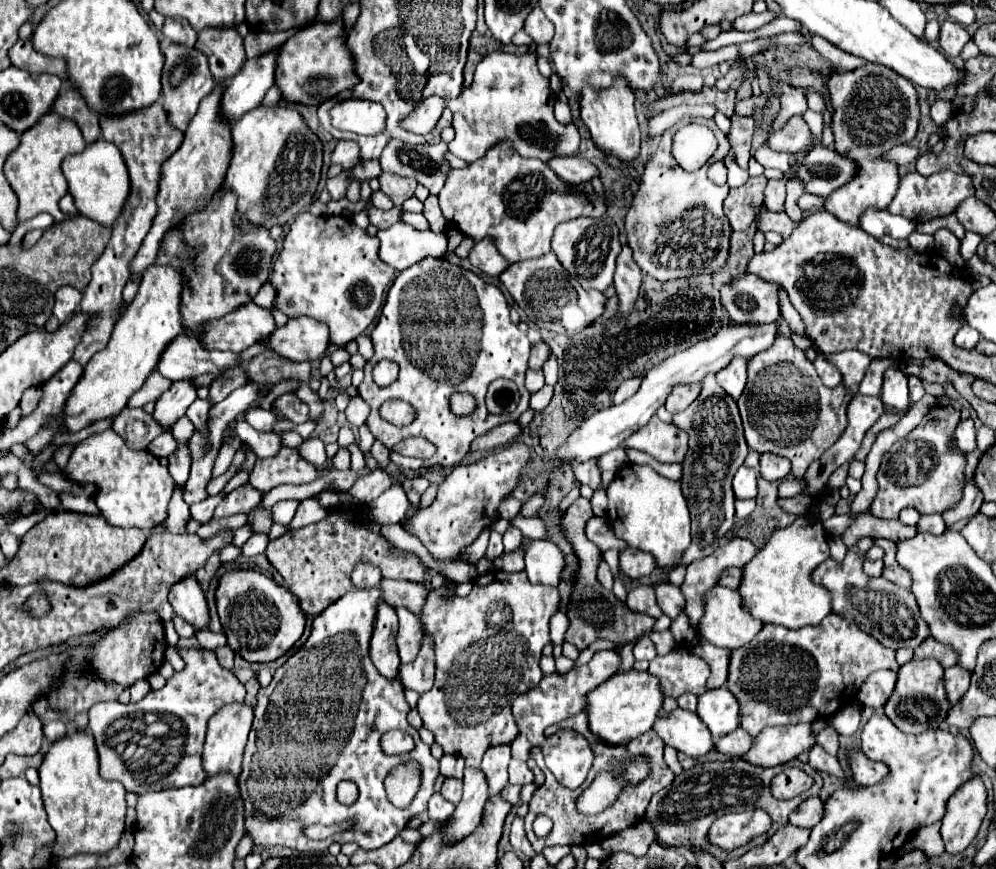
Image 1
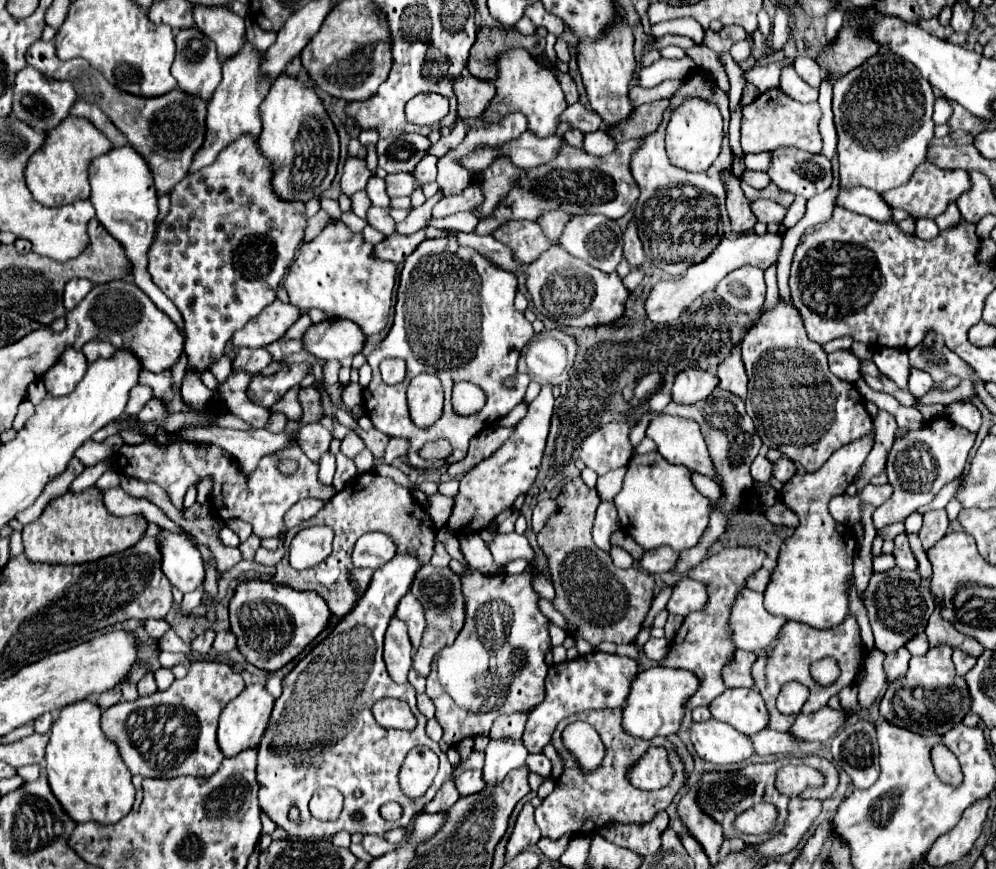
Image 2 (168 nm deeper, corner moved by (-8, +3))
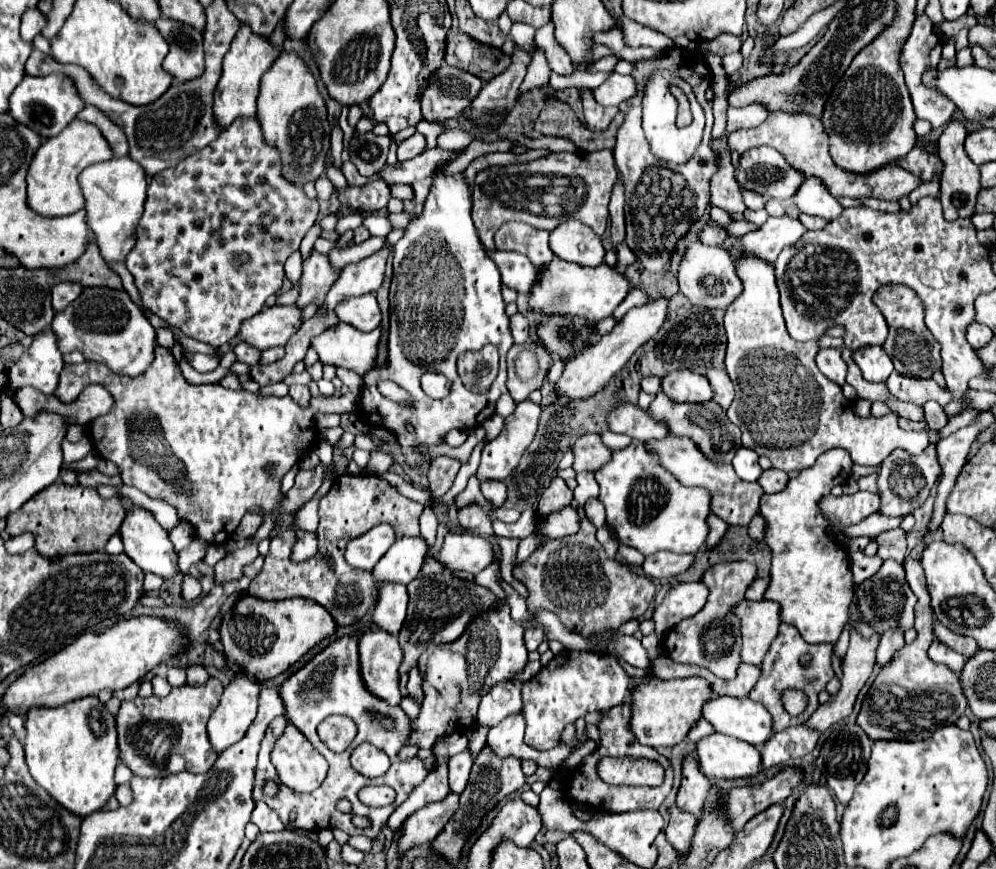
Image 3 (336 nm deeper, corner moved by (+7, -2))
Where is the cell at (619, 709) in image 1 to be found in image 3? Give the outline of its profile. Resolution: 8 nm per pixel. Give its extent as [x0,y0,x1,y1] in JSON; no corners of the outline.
[629,677,713,747]

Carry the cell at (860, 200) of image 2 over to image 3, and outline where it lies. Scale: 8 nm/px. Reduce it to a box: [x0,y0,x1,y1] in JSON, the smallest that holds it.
[793,177,843,221]

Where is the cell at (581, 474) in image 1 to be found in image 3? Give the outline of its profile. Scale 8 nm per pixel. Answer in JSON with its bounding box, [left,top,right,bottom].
[571,433,711,557]

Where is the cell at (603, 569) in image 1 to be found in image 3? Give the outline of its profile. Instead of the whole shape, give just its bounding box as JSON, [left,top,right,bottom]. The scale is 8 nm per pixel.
[585,499,605,527]

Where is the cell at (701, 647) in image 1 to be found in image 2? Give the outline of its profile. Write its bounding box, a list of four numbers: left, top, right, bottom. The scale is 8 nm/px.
[722,650,758,688]

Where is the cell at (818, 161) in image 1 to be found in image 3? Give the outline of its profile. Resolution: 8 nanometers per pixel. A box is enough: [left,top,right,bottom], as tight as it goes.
[737,145,805,201]

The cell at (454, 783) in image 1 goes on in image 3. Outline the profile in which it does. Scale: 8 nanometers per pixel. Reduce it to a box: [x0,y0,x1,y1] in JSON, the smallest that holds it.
[449,749,473,795]

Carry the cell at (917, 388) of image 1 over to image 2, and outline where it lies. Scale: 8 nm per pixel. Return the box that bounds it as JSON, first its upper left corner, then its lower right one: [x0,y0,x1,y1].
[908,368,934,398]

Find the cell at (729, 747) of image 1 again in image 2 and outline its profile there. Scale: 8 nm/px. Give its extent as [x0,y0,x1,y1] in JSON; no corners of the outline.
[750,728,820,756]

